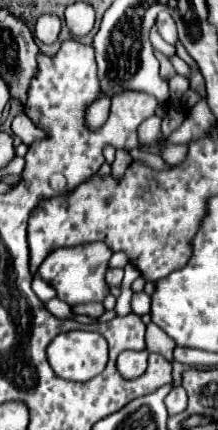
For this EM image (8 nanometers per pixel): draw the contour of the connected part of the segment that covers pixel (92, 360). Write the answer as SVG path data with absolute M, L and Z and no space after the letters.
M67 331L47 347L51 369L69 381L89 381L107 365L107 341L91 331Z

